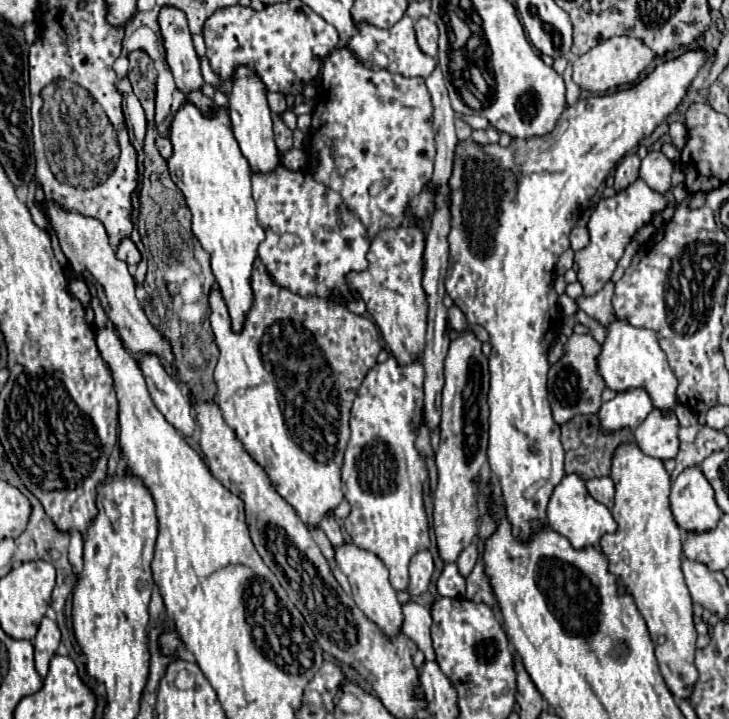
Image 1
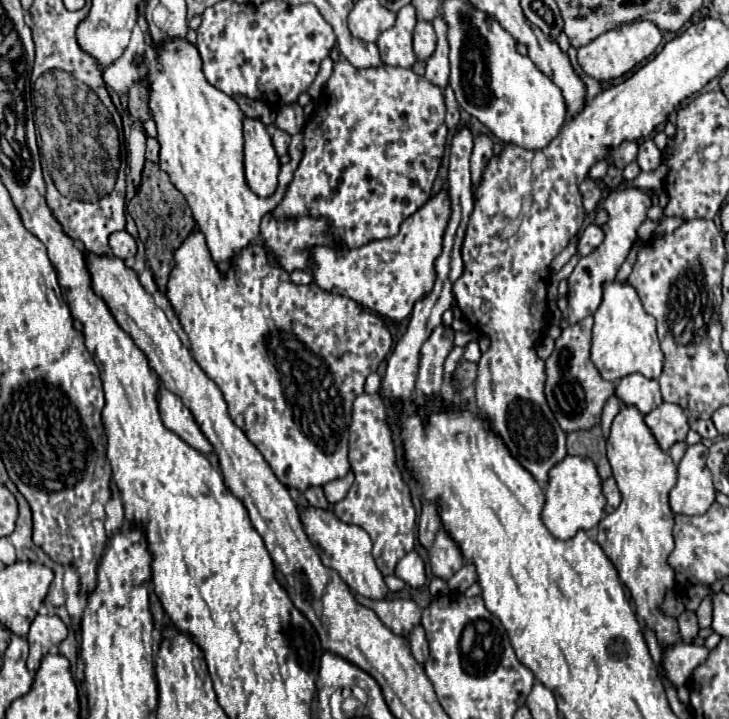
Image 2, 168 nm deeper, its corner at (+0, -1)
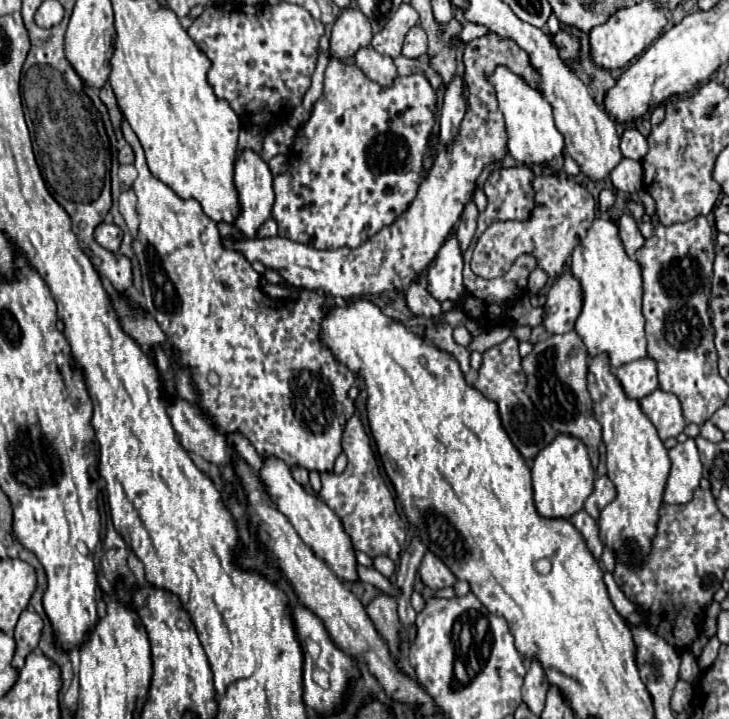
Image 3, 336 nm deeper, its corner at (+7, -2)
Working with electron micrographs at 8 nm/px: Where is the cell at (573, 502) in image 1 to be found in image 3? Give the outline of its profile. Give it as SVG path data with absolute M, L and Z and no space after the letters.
M561 436L553 440L531 464L535 508L543 518L571 518L575 512L583 510L585 498L593 492L595 470L587 456L585 444L573 436Z

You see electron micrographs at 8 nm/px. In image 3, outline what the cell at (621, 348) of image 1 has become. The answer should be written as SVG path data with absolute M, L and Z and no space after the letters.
M593 220L585 240L573 250L571 272L581 280L583 288L583 310L575 322L575 330L583 338L589 356L607 354L613 368L645 358L647 338L645 318L641 314L641 270L639 264L625 254L619 226L613 220Z

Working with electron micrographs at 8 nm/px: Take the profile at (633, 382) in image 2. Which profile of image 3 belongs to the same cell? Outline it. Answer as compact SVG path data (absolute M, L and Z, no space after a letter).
M635 360L633 364L623 364L615 370L617 380L621 382L625 394L631 400L641 400L657 390L657 368L653 360Z

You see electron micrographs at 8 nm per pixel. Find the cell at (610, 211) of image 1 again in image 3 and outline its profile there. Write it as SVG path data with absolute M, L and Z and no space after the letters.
M571 272L561 274L553 282L553 286L547 294L547 302L545 302L543 324L545 324L547 332L565 334L569 330L573 330L575 320L581 314L581 308L583 308L581 282Z

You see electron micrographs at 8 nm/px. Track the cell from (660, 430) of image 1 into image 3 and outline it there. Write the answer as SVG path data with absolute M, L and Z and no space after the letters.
M657 388L657 392L645 396L645 400L641 400L639 404L641 404L641 410L655 424L661 440L679 436L683 432L685 418L681 414L681 404L677 396L669 396L667 392L661 392Z

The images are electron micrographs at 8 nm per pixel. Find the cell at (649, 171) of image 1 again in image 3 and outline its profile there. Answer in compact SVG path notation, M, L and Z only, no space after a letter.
M627 128L621 136L621 154L631 160L643 160L647 154L647 138L639 130Z

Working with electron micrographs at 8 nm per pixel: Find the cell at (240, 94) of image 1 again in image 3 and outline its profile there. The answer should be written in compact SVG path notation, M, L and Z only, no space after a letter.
M245 148L237 158L235 188L241 202L241 216L237 218L235 226L247 238L255 238L257 228L271 218L271 208L275 202L273 174L267 162L255 150Z

